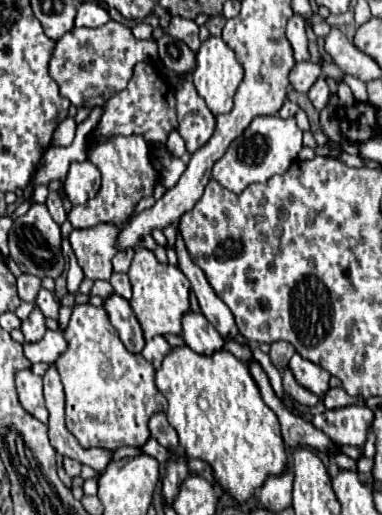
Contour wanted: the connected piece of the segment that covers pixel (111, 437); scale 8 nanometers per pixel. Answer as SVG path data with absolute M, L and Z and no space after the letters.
M90 303L76 305L66 327L66 339L68 351L54 361L54 367L60 373L66 391L66 429L78 439L84 449L100 447L106 451L116 451L122 445L142 447L150 439L148 419L156 411L168 409L166 399L154 385L154 367L142 355L132 355L122 345L104 307L94 307Z

